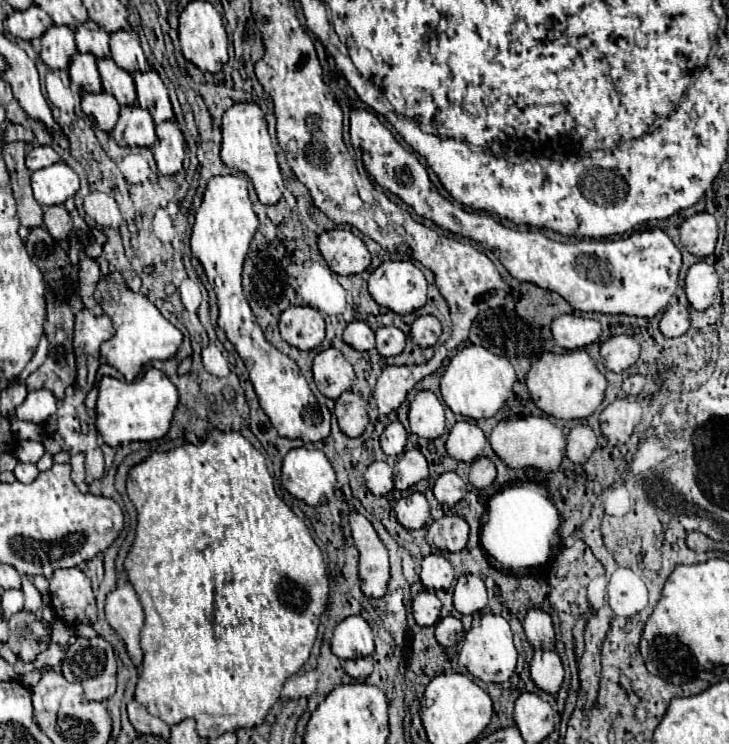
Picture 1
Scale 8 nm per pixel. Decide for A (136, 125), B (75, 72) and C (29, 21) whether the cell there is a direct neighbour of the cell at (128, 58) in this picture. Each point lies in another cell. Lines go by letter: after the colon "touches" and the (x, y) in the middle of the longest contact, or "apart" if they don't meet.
A: apart
B: apart
C: apart

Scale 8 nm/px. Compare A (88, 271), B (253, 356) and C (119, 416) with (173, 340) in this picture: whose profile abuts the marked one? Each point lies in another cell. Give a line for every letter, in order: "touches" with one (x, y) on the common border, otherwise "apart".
A: touches (94, 296)
B: apart
C: touches (137, 377)

